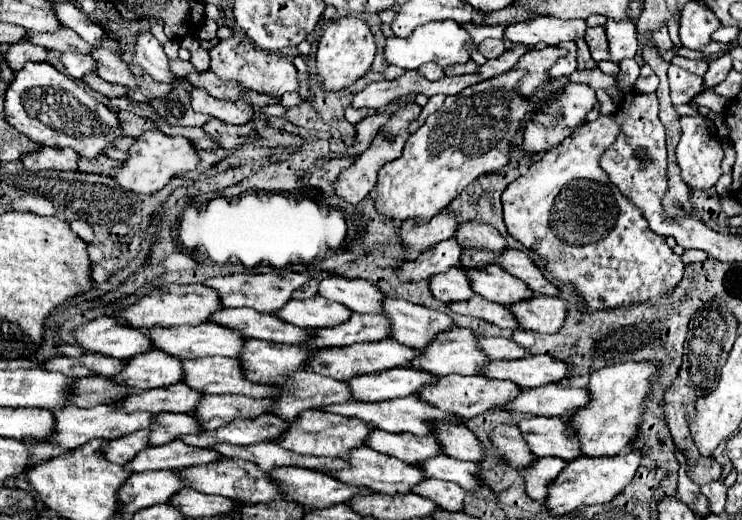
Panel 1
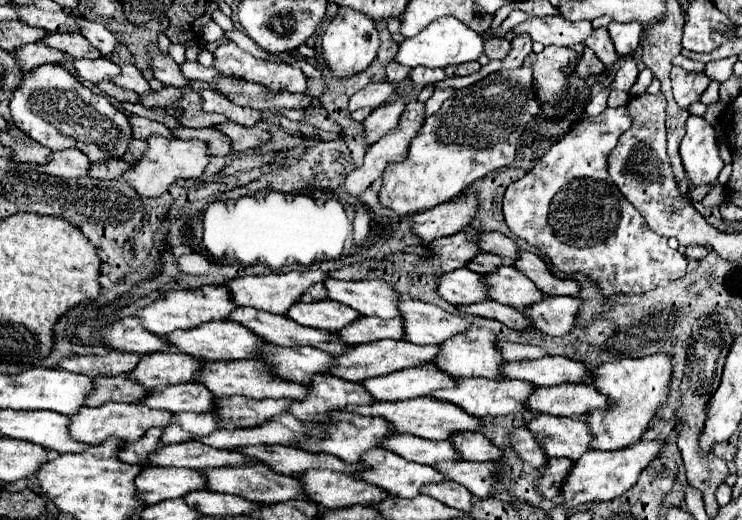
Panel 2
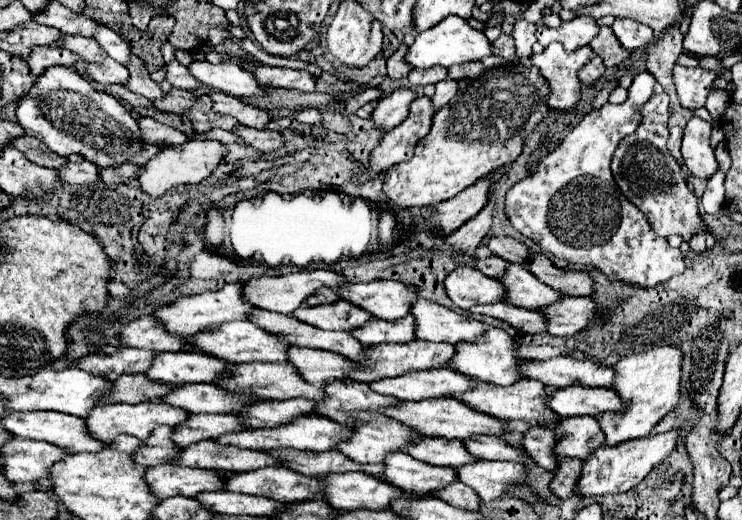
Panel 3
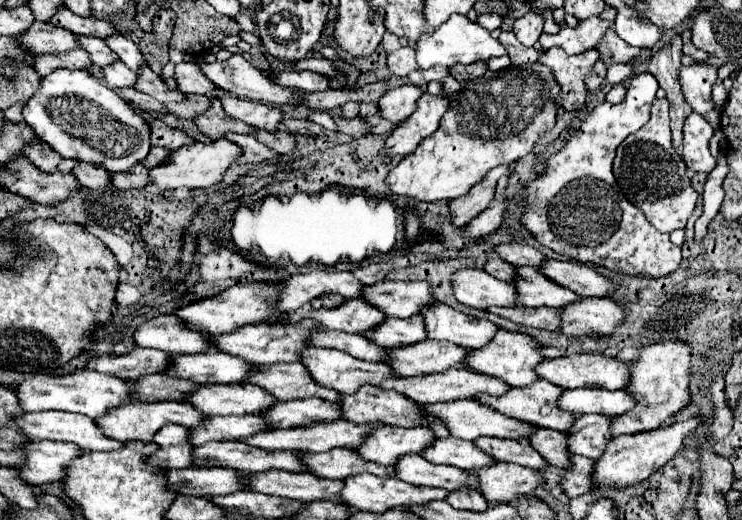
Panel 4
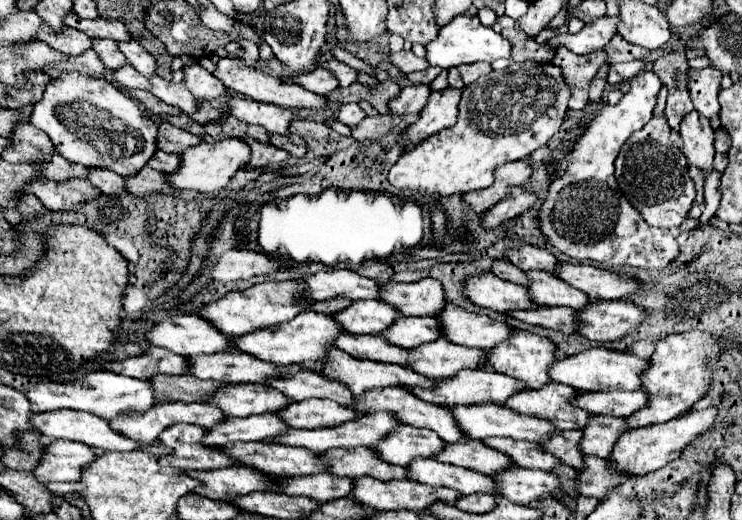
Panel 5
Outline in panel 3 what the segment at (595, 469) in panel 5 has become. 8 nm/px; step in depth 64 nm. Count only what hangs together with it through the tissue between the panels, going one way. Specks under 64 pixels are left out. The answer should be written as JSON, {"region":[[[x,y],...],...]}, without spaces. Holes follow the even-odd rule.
{"region":[[[560,458],[554,470],[554,478],[548,484],[550,492],[562,500],[572,498],[572,492],[576,490],[576,472],[580,472],[580,460]]]}

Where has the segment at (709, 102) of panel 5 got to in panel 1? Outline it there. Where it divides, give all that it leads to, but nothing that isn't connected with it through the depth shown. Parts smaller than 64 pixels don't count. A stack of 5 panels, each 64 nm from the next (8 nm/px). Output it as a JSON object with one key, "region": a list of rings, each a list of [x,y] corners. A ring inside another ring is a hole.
{"region":[[[674,64],[668,68],[668,82],[670,82],[670,98],[672,104],[688,104],[700,92],[704,80],[692,72],[686,72]]]}

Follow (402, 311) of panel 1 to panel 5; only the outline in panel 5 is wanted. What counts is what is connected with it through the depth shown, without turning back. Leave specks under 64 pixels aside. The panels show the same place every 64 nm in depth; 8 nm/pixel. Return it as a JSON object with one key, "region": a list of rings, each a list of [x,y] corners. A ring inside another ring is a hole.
{"region":[[[452,304],[444,306],[444,310],[434,314],[434,318],[446,340],[480,350],[494,348],[494,344],[506,340],[512,332],[512,328],[504,322],[466,312]]]}

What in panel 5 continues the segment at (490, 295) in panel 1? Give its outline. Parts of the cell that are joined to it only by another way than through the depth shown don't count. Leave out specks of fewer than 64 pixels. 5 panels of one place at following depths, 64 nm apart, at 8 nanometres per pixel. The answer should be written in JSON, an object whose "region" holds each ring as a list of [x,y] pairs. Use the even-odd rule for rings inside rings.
{"region":[[[530,270],[528,276],[528,296],[538,306],[568,306],[574,310],[584,308],[588,304],[588,296],[582,292],[576,292],[570,284],[564,284],[562,280],[556,280],[554,274],[542,272],[542,270]]]}

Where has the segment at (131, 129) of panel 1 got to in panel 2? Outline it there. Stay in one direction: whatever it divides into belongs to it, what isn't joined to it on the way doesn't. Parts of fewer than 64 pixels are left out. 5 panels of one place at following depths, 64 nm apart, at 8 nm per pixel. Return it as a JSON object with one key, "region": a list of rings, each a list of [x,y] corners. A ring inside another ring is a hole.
{"region":[[[128,114],[128,122],[130,122],[130,126],[132,126],[132,136],[134,136],[134,138],[146,140],[148,134],[152,134],[152,132],[160,132],[160,136],[168,136],[168,138],[172,138],[170,130],[168,130],[164,124],[156,122],[156,120],[146,120],[146,118]]]}

